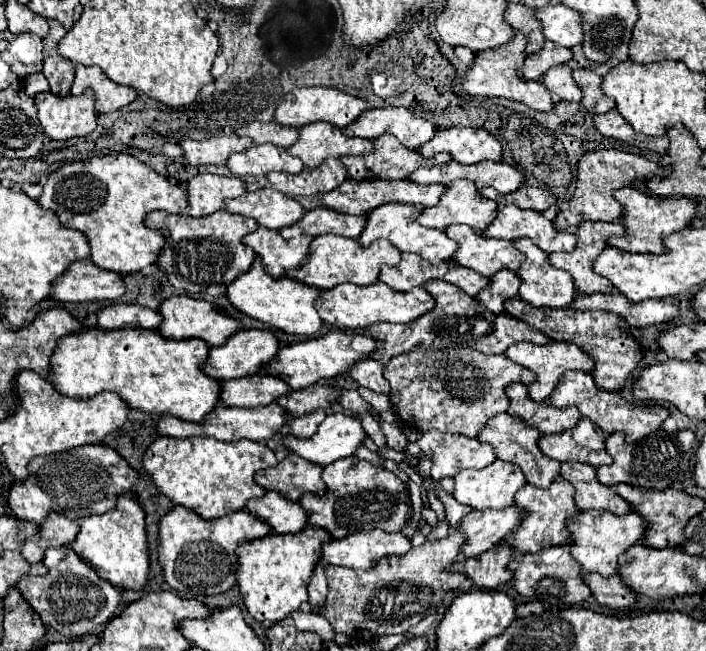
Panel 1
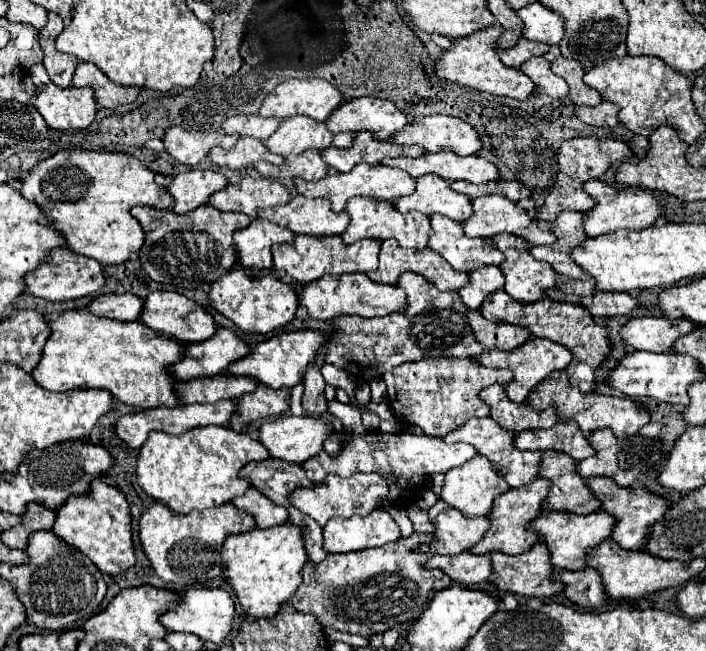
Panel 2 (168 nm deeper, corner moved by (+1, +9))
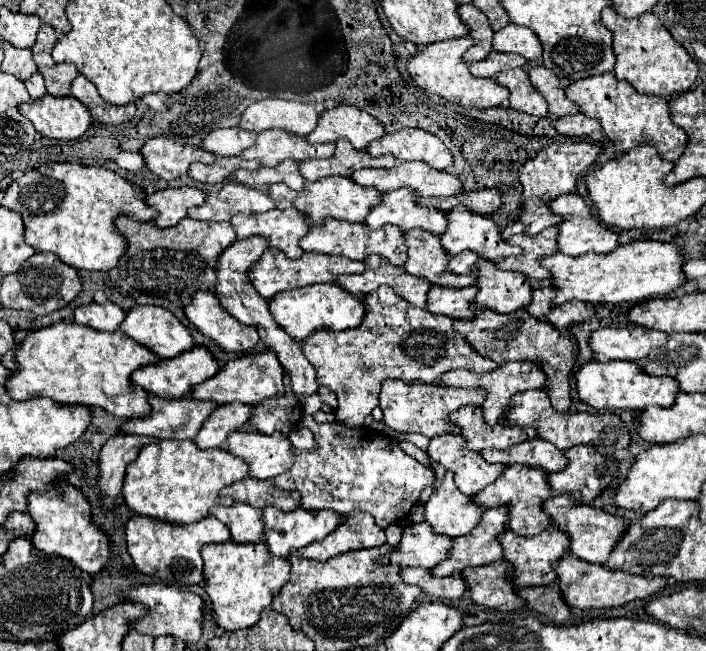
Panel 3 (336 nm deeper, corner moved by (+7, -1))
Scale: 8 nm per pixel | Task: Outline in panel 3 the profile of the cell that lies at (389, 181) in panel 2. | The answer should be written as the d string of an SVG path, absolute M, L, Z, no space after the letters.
M327 176L323 180L315 180L311 184L305 184L305 188L299 192L287 188L285 184L273 184L273 186L269 186L267 194L275 202L277 208L293 206L299 212L303 212L307 216L307 224L321 224L327 216L343 220L343 222L363 222L363 218L367 216L371 206L379 204L379 198L383 196L381 192L377 192L373 188L363 188L345 176Z

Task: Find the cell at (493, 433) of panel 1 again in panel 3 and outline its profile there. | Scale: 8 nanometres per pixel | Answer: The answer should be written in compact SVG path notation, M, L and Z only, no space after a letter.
M441 434L433 436L427 448L427 454L433 462L441 464L445 470L453 472L455 486L465 494L473 496L483 490L499 472L503 472L503 464L487 464L479 452L469 452L461 448L463 440L457 434Z

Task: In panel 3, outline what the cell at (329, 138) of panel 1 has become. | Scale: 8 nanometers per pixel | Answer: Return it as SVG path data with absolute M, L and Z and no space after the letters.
M265 130L257 134L251 148L241 152L243 160L259 160L263 166L277 166L279 162L291 158L295 162L307 158L327 158L335 152L333 144L309 144L303 136L287 134L283 130Z

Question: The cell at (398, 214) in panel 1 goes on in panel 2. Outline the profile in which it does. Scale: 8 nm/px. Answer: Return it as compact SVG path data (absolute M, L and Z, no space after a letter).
M349 198L347 202L347 210L351 216L351 224L347 226L347 230L341 234L343 242L353 244L361 238L395 238L403 248L413 248L413 250L425 250L427 242L429 242L429 216L421 214L421 212L407 212L401 214L393 202L377 202L375 198Z

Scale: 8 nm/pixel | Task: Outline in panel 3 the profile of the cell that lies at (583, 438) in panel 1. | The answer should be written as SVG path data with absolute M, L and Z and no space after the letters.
M541 438L525 440L517 446L511 446L509 450L481 450L481 456L485 462L499 462L505 466L511 464L527 464L543 468L545 472L561 472L567 464L561 450L557 450L551 442L545 442Z

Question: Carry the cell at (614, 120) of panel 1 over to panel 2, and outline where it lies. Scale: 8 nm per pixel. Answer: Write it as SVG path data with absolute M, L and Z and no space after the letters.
M601 102L599 106L579 106L575 114L581 118L581 122L591 126L619 126L617 106L611 102Z

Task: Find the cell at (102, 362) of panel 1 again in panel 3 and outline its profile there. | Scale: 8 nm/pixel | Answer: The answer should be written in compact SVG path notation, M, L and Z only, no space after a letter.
M57 322L27 332L27 336L3 358L9 368L5 388L13 400L47 396L61 404L99 406L119 418L143 418L151 412L145 390L131 388L131 372L155 364L157 356L123 332L99 332L75 322Z

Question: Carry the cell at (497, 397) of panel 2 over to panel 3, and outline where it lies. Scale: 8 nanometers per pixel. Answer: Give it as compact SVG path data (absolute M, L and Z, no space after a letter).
M465 406L457 412L451 412L451 424L459 424L459 436L463 436L467 450L507 450L519 442L531 440L537 436L535 428L515 428L515 426L487 426L483 420L483 410L477 406Z

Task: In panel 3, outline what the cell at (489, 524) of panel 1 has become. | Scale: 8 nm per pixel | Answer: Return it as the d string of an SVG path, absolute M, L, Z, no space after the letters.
M425 522L411 524L403 530L397 548L391 554L383 556L379 562L397 564L401 568L421 566L431 570L435 564L447 558L451 542L453 538L449 536L435 536L431 526Z

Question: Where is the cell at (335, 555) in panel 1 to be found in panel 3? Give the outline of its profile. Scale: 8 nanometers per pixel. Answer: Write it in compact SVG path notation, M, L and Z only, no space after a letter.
M357 512L353 516L343 516L335 532L331 532L323 542L313 542L307 548L299 550L299 554L309 560L327 560L349 550L381 546L385 540L385 532L375 524L373 516Z

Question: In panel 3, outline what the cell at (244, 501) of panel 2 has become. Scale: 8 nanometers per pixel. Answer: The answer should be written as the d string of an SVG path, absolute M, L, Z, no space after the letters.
M235 502L233 506L215 506L209 512L217 520L221 520L231 530L231 542L247 544L247 542L261 542L263 540L263 524L261 524L261 510L255 510L247 504Z

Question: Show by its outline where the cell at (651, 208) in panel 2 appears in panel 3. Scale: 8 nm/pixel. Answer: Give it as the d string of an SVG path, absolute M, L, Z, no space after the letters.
M563 194L559 198L555 198L549 204L551 212L555 212L557 216L563 218L563 222L559 224L559 240L557 240L557 248L563 254L569 256L581 256L587 252L595 252L595 254L605 254L611 252L619 246L617 242L617 234L611 232L605 224L597 222L597 218L591 214L591 208L585 204L585 200L577 194Z

